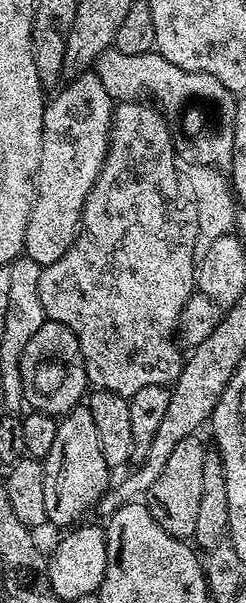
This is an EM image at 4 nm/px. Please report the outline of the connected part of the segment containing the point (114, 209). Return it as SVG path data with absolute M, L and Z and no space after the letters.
M119 102L114 105L111 113L111 137L109 138L109 146L105 154L105 162L101 166L101 174L97 174L97 182L93 182L93 190L89 190L89 198L85 198L85 206L81 214L81 222L79 223L79 232L75 236L73 246L69 246L69 250L65 250L65 254L61 254L61 258L57 258L57 262L46 265L40 274L40 298L41 306L44 307L44 314L48 320L56 320L59 323L64 323L77 336L80 343L81 354L84 358L85 374L87 375L88 385L92 389L100 392L112 392L118 396L126 396L130 398L133 394L137 394L137 390L145 390L145 386L170 386L175 383L179 377L179 371L183 368L184 357L179 356L181 353L180 345L177 343L177 329L179 326L179 315L185 306L185 302L189 302L189 298L195 293L195 265L197 263L197 253L195 247L199 241L199 227L197 226L197 214L195 213L194 203L185 195L184 185L181 183L181 172L175 169L177 165L177 153L175 151L175 141L171 139L171 129L166 120L163 118L162 112L158 107L152 106L147 102Z

